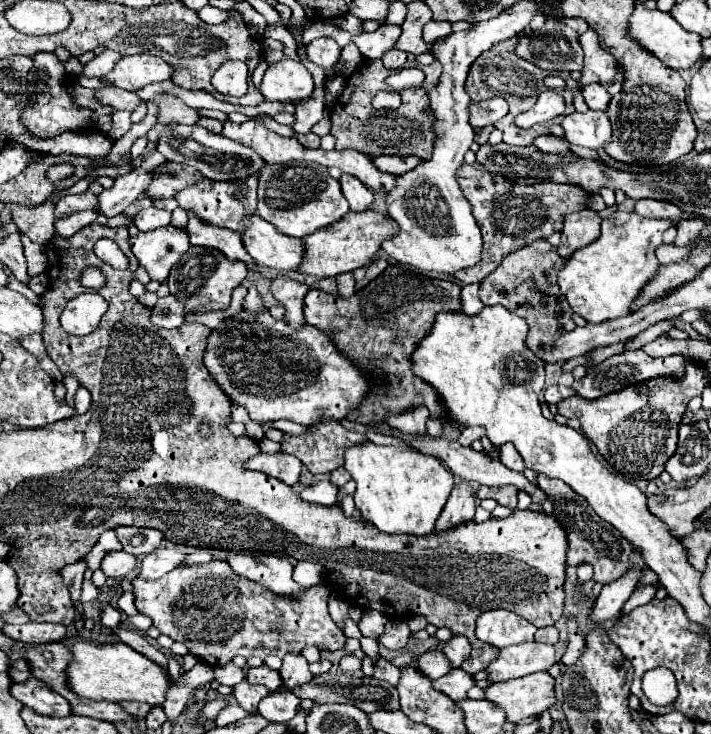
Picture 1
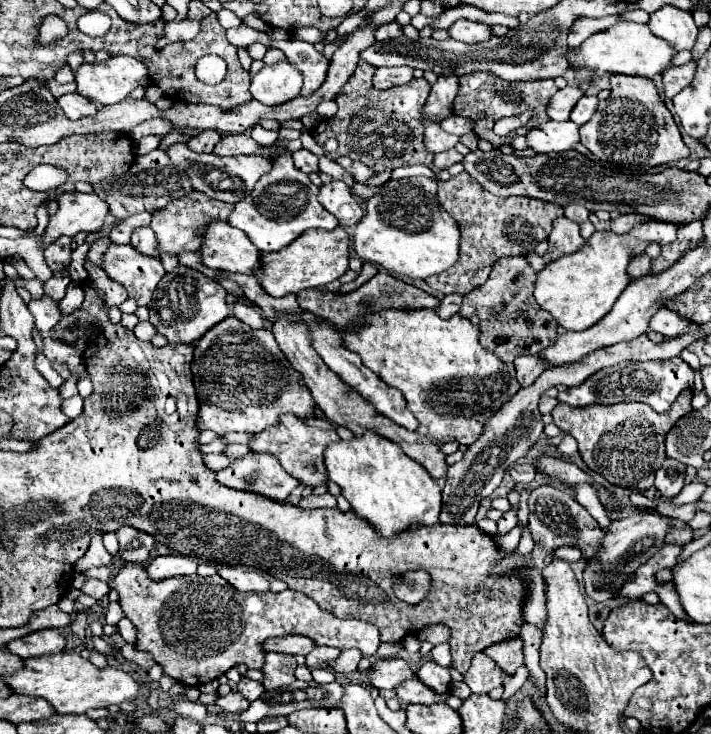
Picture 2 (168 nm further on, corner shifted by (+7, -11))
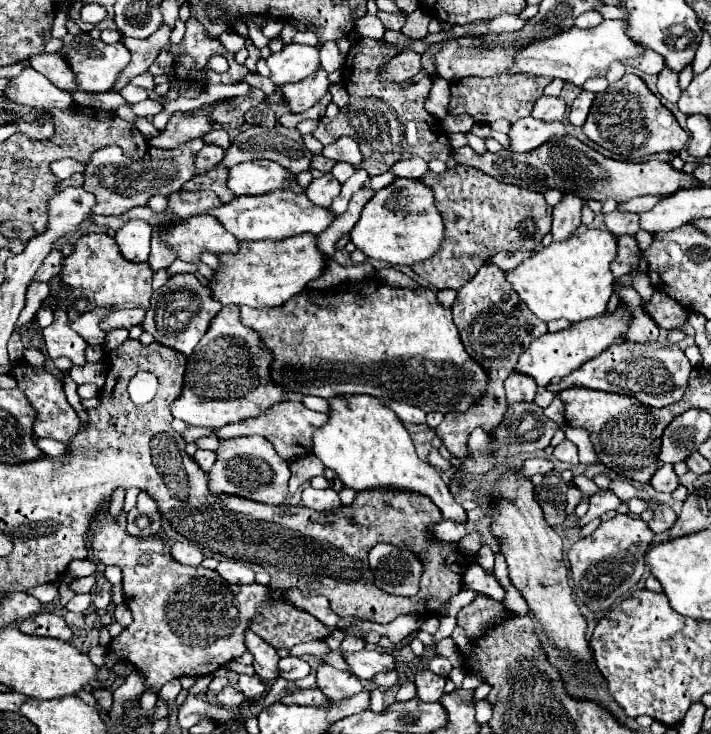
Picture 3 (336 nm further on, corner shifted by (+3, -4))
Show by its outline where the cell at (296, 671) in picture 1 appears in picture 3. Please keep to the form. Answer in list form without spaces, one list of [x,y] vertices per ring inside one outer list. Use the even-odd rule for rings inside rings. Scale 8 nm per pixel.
[[[246,630],[246,636],[244,636],[244,644],[248,648],[248,652],[254,656],[254,670],[256,674],[262,678],[262,680],[274,680],[278,678],[278,652],[266,644],[260,636],[256,636],[252,630]]]

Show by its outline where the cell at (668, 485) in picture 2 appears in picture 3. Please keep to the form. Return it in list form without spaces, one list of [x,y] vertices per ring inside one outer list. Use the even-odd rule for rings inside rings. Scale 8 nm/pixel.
[[[664,464],[662,468],[656,470],[654,478],[650,478],[650,484],[654,486],[654,490],[658,492],[674,492],[678,486],[678,476],[672,470],[672,464]]]

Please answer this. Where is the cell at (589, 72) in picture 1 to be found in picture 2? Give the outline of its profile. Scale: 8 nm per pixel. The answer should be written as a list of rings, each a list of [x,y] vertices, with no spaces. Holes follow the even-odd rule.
[[[578,83],[568,85],[564,89],[560,89],[554,99],[548,105],[548,115],[552,121],[568,121],[570,119],[570,111],[574,109],[574,105],[578,103],[578,99],[584,95],[582,87]]]

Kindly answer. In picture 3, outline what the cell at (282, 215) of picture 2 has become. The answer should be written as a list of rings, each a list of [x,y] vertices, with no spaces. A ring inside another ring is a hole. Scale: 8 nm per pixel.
[[[270,192],[270,196],[242,196],[224,204],[220,208],[210,208],[206,214],[214,216],[230,234],[238,236],[238,240],[280,240],[298,234],[320,234],[330,222],[330,212],[326,208],[318,208],[310,204],[308,196],[294,196],[292,192]]]

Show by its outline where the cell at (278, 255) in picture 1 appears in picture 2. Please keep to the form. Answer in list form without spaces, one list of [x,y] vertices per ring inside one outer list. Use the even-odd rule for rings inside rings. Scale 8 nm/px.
[[[210,223],[200,251],[202,261],[212,269],[254,275],[262,267],[262,255],[248,235],[228,223]]]

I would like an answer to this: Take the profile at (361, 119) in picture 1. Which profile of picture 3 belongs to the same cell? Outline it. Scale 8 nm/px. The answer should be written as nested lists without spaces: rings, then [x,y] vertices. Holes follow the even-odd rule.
[[[360,38],[358,44],[352,44],[342,72],[342,82],[350,100],[344,108],[340,108],[338,116],[320,118],[318,128],[312,134],[322,144],[332,144],[340,136],[354,136],[362,152],[362,162],[356,168],[364,168],[368,176],[384,174],[396,162],[414,156],[424,158],[426,162],[432,158],[446,162],[452,154],[452,146],[442,130],[442,122],[424,110],[424,100],[430,92],[432,80],[424,78],[406,90],[394,82],[378,80],[380,70],[400,52],[399,48],[388,44],[384,38]]]

